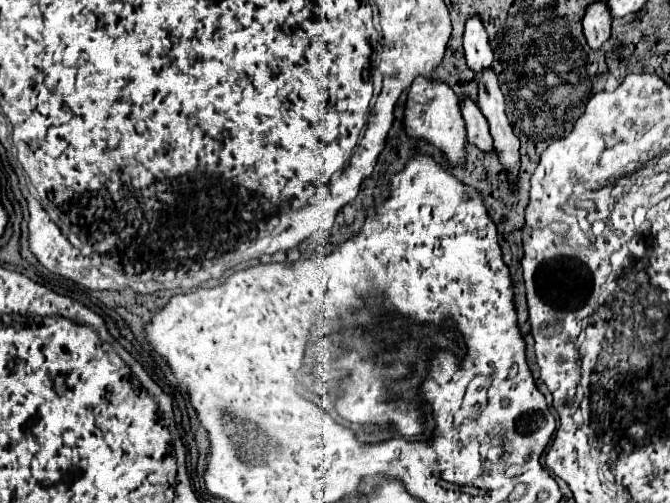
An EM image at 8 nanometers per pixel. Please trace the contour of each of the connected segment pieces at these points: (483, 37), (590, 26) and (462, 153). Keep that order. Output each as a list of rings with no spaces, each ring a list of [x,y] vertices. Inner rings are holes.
[[[478,17],[468,19],[466,31],[464,31],[464,51],[466,51],[466,61],[468,67],[474,73],[482,73],[486,69],[492,69],[494,61],[494,51],[488,43],[486,29]]]
[[[606,3],[590,5],[586,9],[582,25],[584,25],[584,35],[588,45],[592,49],[600,49],[602,43],[610,39],[610,25],[612,25],[612,17],[610,11],[606,9]]]
[[[416,77],[410,91],[408,101],[404,109],[404,129],[408,137],[422,139],[436,149],[442,151],[446,161],[454,167],[464,167],[466,163],[466,127],[460,113],[458,97],[454,97],[454,91],[448,85],[438,85],[436,81],[430,81],[426,77]]]

